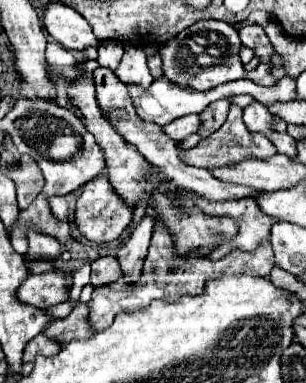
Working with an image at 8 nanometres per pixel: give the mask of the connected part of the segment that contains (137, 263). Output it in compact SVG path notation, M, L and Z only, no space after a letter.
M146 216L116 254L118 264L122 268L122 274L128 280L126 284L134 284L130 280L134 280L142 274L142 264L144 264L144 258L146 258L146 252L150 246L152 228L154 228L154 220L150 216Z

